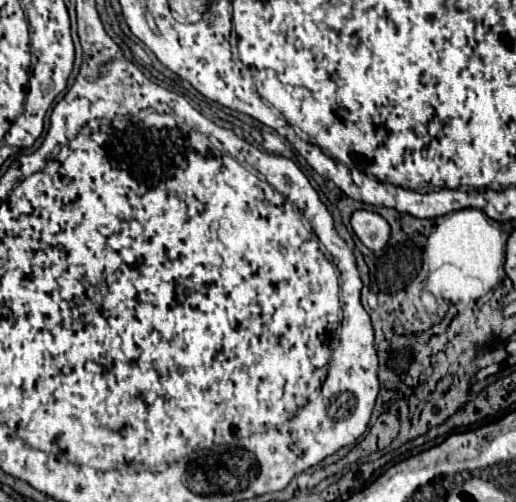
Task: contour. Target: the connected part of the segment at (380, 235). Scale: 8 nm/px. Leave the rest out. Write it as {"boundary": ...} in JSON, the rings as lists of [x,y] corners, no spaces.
{"boundary":[[[368,210],[354,212],[352,228],[360,238],[360,242],[370,250],[382,250],[390,238],[388,222],[376,212],[368,212]]]}

